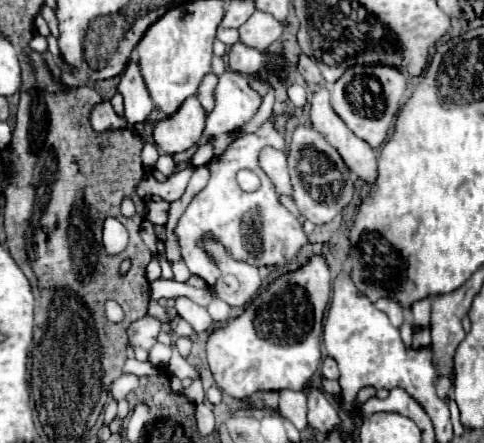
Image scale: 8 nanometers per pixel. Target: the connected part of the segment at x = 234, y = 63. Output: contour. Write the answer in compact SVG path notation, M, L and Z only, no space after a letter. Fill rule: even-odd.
M235 43L229 51L229 67L243 75L261 75L263 73L263 53L243 43Z

